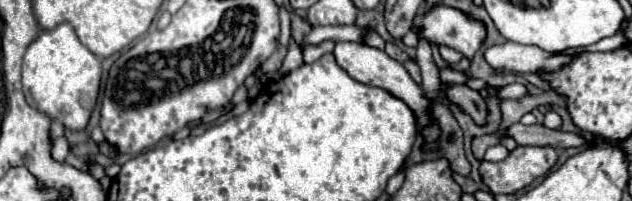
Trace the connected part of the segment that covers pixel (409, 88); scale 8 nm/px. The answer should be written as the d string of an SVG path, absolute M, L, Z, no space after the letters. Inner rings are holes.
M339 41L339 43L335 43L333 55L335 55L337 65L339 65L343 71L347 71L355 81L365 83L365 85L373 85L373 87L381 87L381 89L389 91L391 95L403 99L403 101L413 109L413 113L417 115L417 121L419 121L421 125L425 125L425 129L423 129L423 135L425 135L425 139L427 139L427 141L425 141L425 149L435 149L435 147L437 147L439 129L437 129L437 125L431 125L431 127L429 127L429 123L431 123L431 107L429 107L429 101L427 101L425 97L421 97L419 85L411 79L411 75L407 73L407 69L405 69L399 61L391 59L391 57L389 57L385 51L381 51L381 49L369 47L369 45L365 45L365 43L351 43L351 41Z

